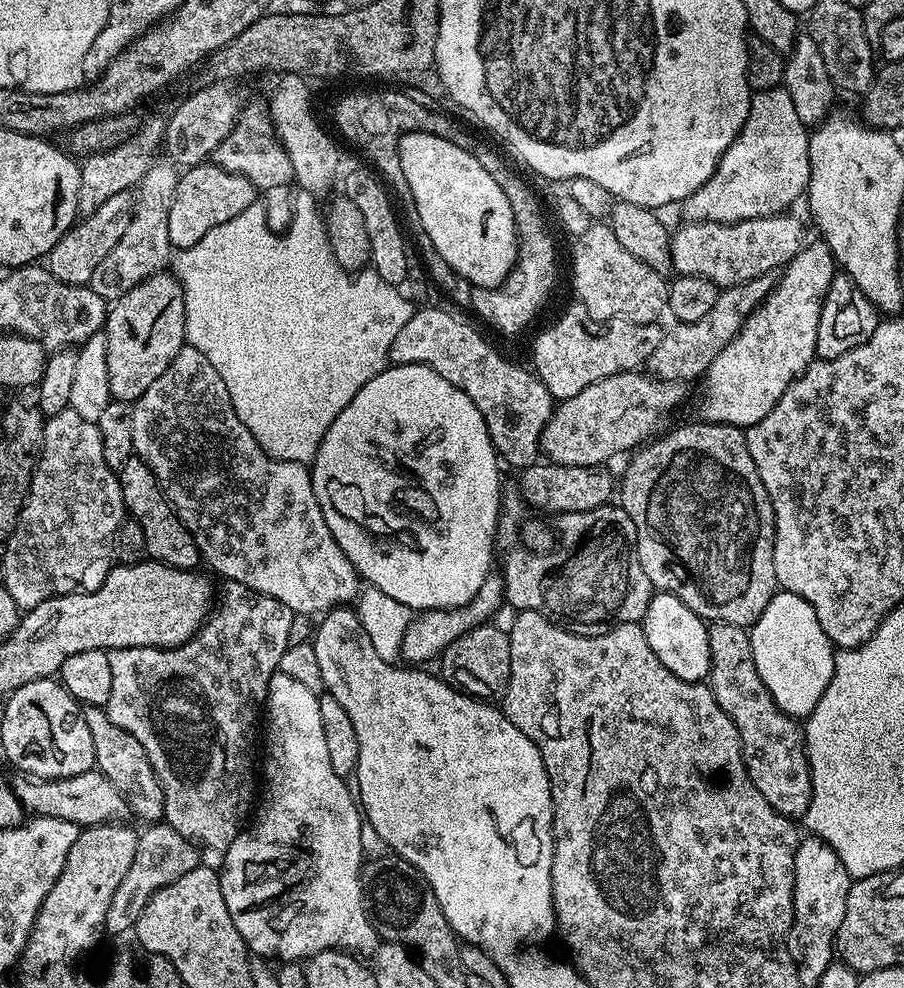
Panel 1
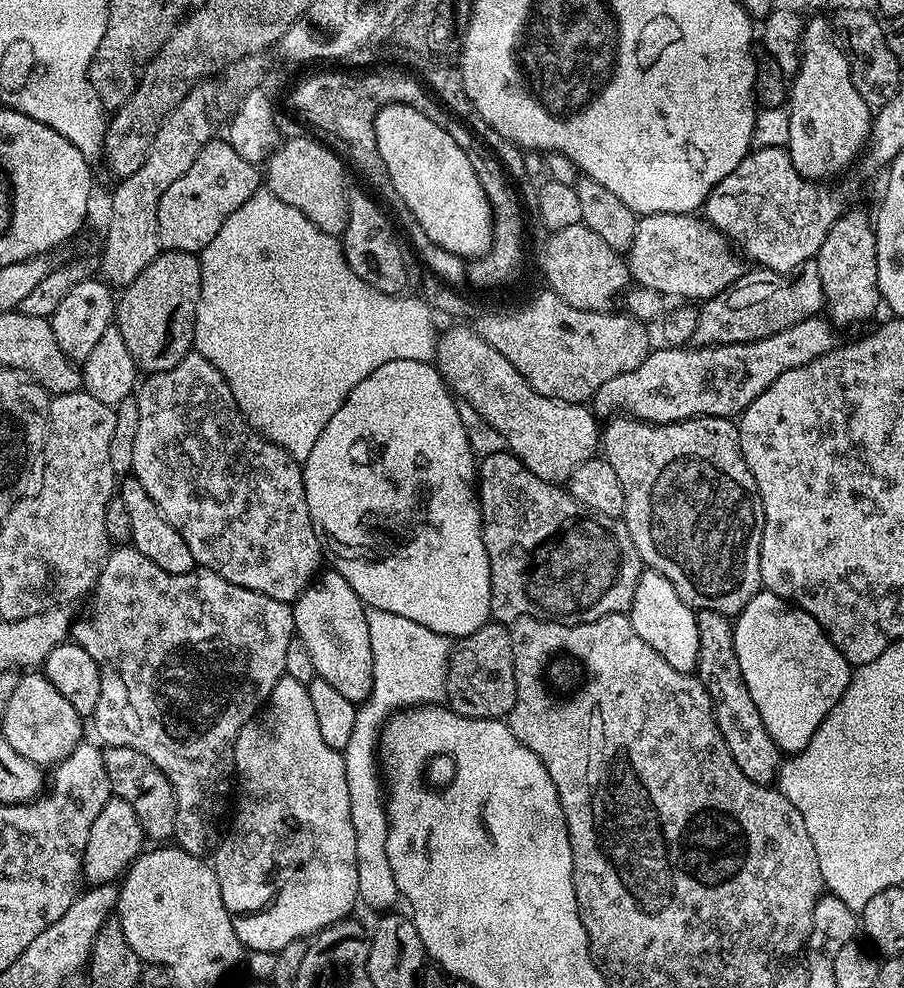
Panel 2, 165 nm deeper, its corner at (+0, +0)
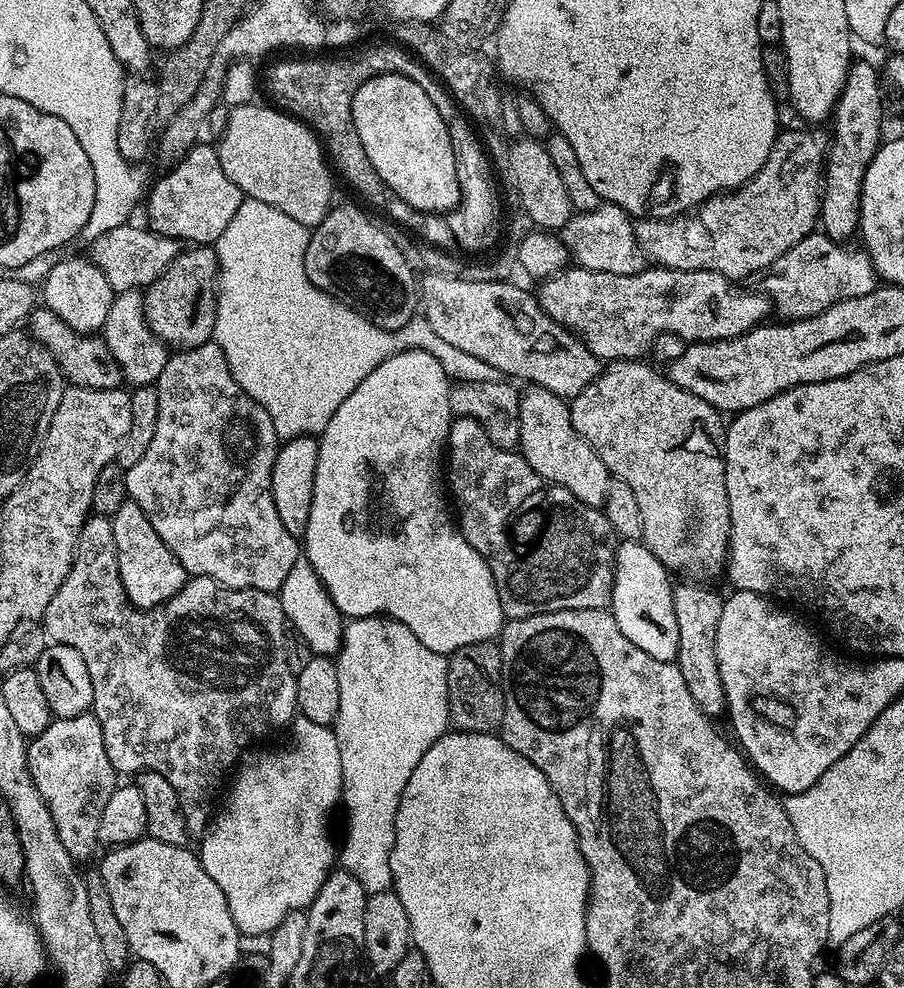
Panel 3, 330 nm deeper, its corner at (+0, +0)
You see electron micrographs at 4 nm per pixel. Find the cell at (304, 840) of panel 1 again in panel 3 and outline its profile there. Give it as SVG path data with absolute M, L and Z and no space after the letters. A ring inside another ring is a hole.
M297 715L290 725L290 733L288 744L284 744L281 748L268 748L265 752L252 752L248 750L241 755L238 761L238 767L235 769L234 775L231 777L230 783L227 785L228 797L224 800L224 805L219 805L218 811L211 817L210 823L203 833L200 848L198 847L198 855L202 866L206 870L206 874L210 874L210 878L214 878L214 882L218 882L218 890L222 890L222 894L226 894L226 906L230 906L230 914L236 923L236 929L246 935L266 935L271 934L275 927L278 926L286 914L291 911L307 909L312 899L318 894L318 890L322 888L322 882L326 882L326 878L334 871L334 865L338 860L338 844L332 841L332 815L337 815L338 805L342 800L342 758L340 757L340 743L336 737L335 731L327 724L319 724L318 722L310 722L310 718Z

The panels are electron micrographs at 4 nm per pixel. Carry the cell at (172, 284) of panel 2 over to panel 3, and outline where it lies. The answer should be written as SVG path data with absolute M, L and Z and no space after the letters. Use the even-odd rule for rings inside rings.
M188 246L156 281L143 289L150 330L172 350L197 348L212 340L220 263L212 246Z

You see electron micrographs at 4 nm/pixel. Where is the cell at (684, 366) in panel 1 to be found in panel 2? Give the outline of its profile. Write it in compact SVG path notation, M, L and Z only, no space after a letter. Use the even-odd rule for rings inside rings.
M815 259L802 262L792 272L773 274L767 270L748 270L736 283L699 305L700 321L691 343L703 346L761 340L817 315L824 307L822 278L818 278Z

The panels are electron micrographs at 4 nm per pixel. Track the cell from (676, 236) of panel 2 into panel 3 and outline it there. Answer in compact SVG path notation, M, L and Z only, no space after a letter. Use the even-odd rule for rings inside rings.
M602 202L589 212L576 212L568 219L566 226L559 229L558 235L566 246L569 257L579 267L586 270L594 270L602 274L638 274L644 271L646 267L644 251L640 248L640 243L636 241L633 217L629 216L627 212L623 212L617 204Z

